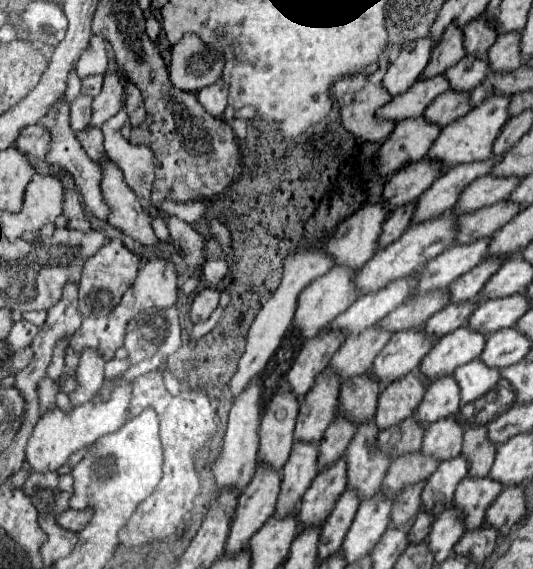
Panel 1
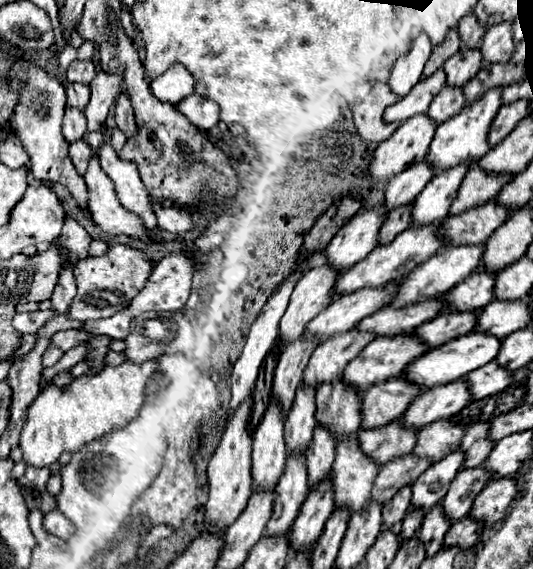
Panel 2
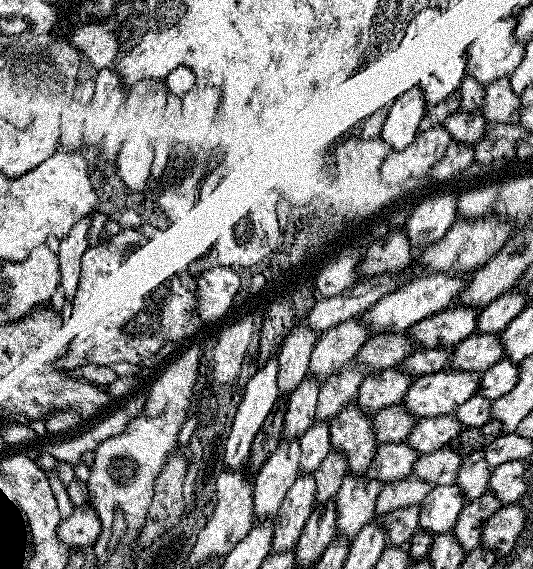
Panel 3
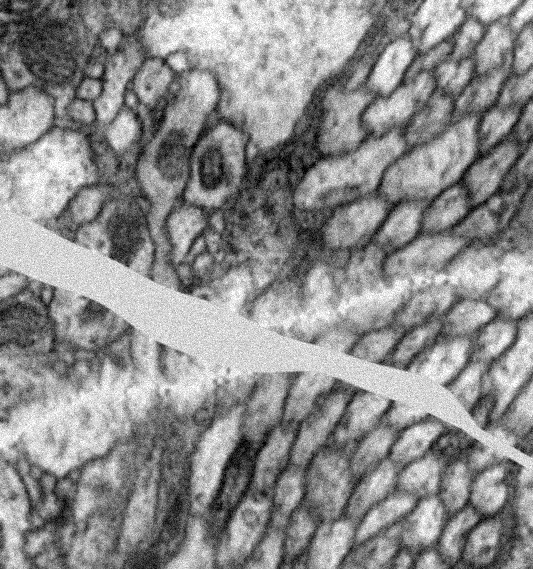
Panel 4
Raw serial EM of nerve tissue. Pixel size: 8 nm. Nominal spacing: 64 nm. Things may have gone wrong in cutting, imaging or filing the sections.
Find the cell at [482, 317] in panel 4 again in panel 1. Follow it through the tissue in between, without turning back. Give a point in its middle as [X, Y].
[501, 313]

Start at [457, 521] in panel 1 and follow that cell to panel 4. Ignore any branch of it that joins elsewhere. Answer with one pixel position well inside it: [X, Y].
[429, 568]

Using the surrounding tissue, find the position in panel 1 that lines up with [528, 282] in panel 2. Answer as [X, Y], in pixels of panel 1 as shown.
[512, 285]

